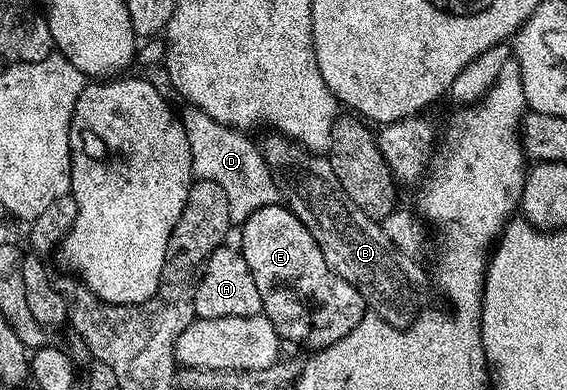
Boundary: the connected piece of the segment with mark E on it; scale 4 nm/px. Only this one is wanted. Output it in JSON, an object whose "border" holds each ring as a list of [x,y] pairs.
{"border":[[[276,204],[259,208],[240,227],[239,232],[239,249],[247,260],[247,268],[251,268],[255,288],[259,288],[261,309],[286,343],[298,342],[301,346],[310,346],[310,351],[316,352],[325,346],[342,342],[347,332],[351,332],[351,328],[355,328],[359,320],[363,320],[367,312],[363,296],[354,286],[347,284],[343,276],[331,272],[327,260],[323,260],[319,244],[315,244],[315,236],[307,232],[307,228],[290,212],[288,206]]]}

